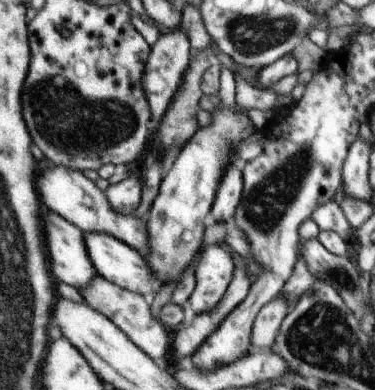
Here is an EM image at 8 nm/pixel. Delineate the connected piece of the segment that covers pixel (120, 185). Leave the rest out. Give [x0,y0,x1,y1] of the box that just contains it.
[105,174,141,215]

